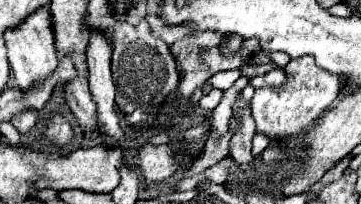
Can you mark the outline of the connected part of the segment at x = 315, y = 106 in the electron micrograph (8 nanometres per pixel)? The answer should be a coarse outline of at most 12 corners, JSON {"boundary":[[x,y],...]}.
{"boundary":[[308,55],[250,111],[270,139],[298,135],[336,101],[342,81]]}

